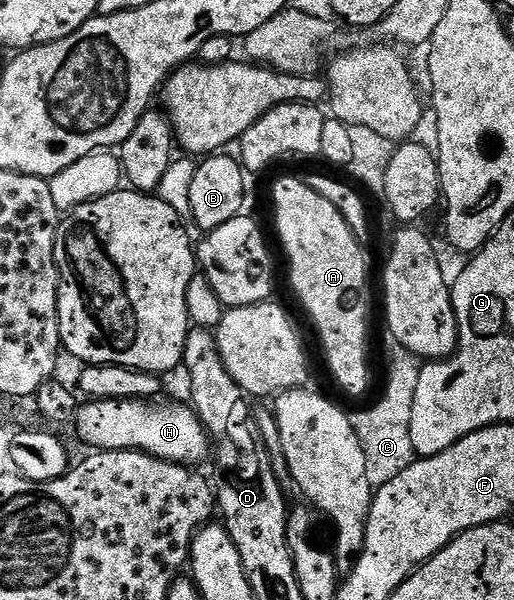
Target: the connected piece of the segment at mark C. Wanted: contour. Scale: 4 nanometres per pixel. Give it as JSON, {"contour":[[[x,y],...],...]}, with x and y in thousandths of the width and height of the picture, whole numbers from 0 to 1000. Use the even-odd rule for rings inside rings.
{"contour":[[[751,557],[747,567],[761,605],[745,662],[714,685],[685,687],[679,698],[685,717],[698,725],[700,738],[706,742],[712,760],[714,805],[720,805],[730,818],[761,803],[770,792],[788,785],[800,772],[811,767],[805,740],[800,735],[798,702],[821,607],[767,560]]]}

